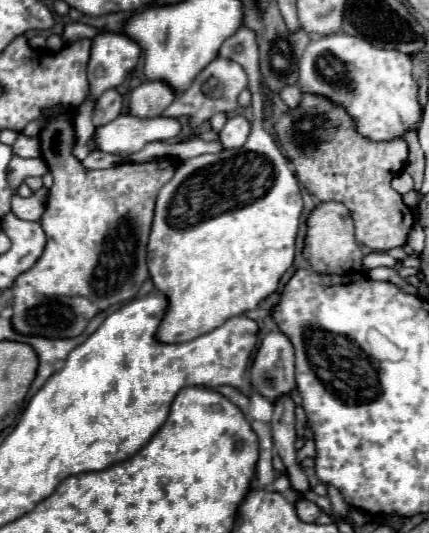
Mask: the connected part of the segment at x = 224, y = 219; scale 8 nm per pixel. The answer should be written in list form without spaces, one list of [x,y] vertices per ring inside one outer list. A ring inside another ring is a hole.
[[[239,28],[219,48],[219,56],[235,60],[249,76],[249,92],[253,92],[253,128],[249,140],[239,150],[221,150],[219,154],[201,154],[179,164],[175,176],[159,190],[153,226],[147,242],[147,266],[153,286],[167,298],[165,316],[157,328],[157,338],[163,344],[179,344],[195,340],[221,326],[225,320],[253,310],[263,298],[277,290],[283,272],[291,266],[295,256],[295,236],[299,228],[299,214],[303,210],[301,190],[271,134],[261,122],[261,78],[259,78],[259,48],[255,34]]]

